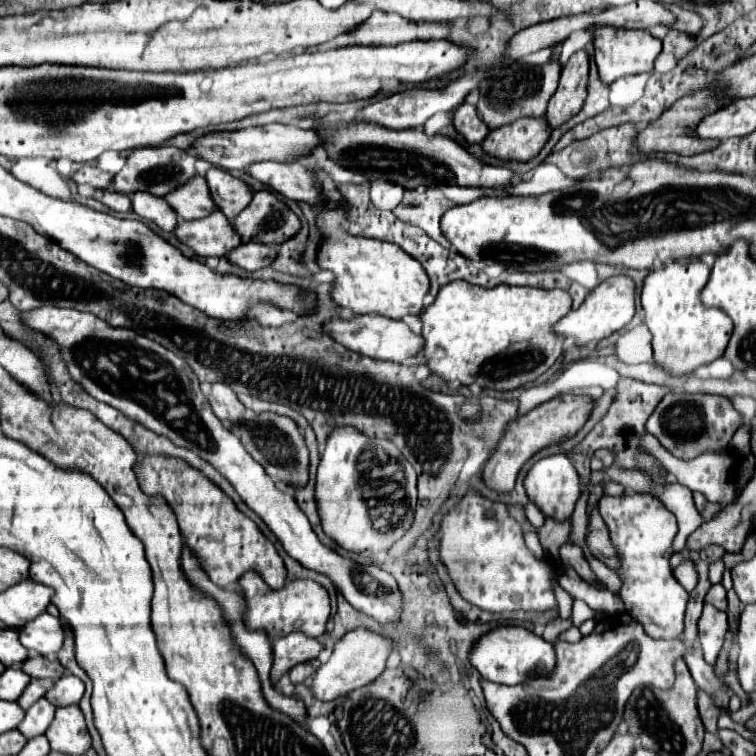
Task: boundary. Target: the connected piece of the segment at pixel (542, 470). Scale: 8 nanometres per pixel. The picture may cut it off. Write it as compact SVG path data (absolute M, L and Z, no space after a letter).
M551 454L551 456L537 460L531 466L531 470L527 472L523 484L525 484L529 500L533 500L545 516L551 516L559 522L573 514L575 502L581 496L581 480L579 480L579 474L567 454Z

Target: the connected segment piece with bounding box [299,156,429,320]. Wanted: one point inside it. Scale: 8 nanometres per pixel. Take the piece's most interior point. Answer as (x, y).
(371, 277)

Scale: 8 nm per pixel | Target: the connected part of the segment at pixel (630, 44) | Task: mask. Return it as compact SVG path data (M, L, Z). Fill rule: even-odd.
M609 26L595 28L595 62L603 84L611 84L623 76L651 72L653 62L659 54L661 54L661 40L645 30L625 30L625 28L617 30Z

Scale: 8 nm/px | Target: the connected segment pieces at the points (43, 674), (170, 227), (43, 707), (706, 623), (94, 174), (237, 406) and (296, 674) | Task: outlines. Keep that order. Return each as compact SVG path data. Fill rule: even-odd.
M31 654L27 660L19 664L19 670L29 674L31 678L59 678L63 676L63 666L55 656L41 656L41 654Z
M135 192L131 194L133 212L153 224L157 224L163 232L173 232L177 226L177 214L163 202L163 198L155 198L155 194Z
M39 698L27 712L25 718L21 720L21 724L17 726L19 732L25 738L33 738L35 734L43 734L47 730L47 726L51 724L51 718L55 714L55 706L51 702L47 702L45 698Z
M705 604L703 614L699 618L699 642L703 648L703 656L707 658L709 664L715 664L725 634L727 634L727 614L723 610L717 610L713 604Z
M85 164L81 166L75 174L73 174L73 182L77 184L89 184L93 188L107 188L111 184L111 174L109 172L103 172L91 164Z
M213 382L207 392L207 402L211 404L215 416L223 422L241 422L243 420L243 404L237 394L223 382Z
M319 660L301 662L301 664L297 664L297 666L293 666L293 668L289 670L289 678L291 678L293 684L301 684L301 682L305 682L305 678L309 678L311 672L317 670L317 668L319 668Z

